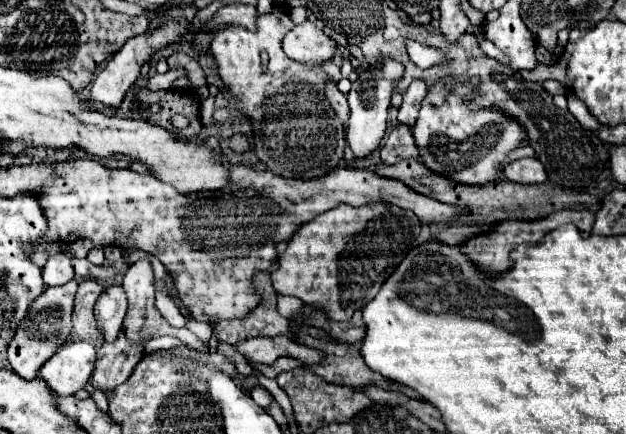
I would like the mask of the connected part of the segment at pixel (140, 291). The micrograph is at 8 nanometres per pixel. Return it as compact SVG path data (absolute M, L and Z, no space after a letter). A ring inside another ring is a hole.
M140 259L134 265L130 265L128 273L124 275L122 289L124 289L126 297L128 297L128 311L126 311L126 317L124 317L124 337L130 343L142 343L142 341L148 341L148 339L154 339L154 337L170 335L180 339L190 349L208 352L203 342L194 333L186 327L175 328L170 326L166 319L162 317L160 311L156 309L156 305L154 305L154 273L152 273L150 261Z

